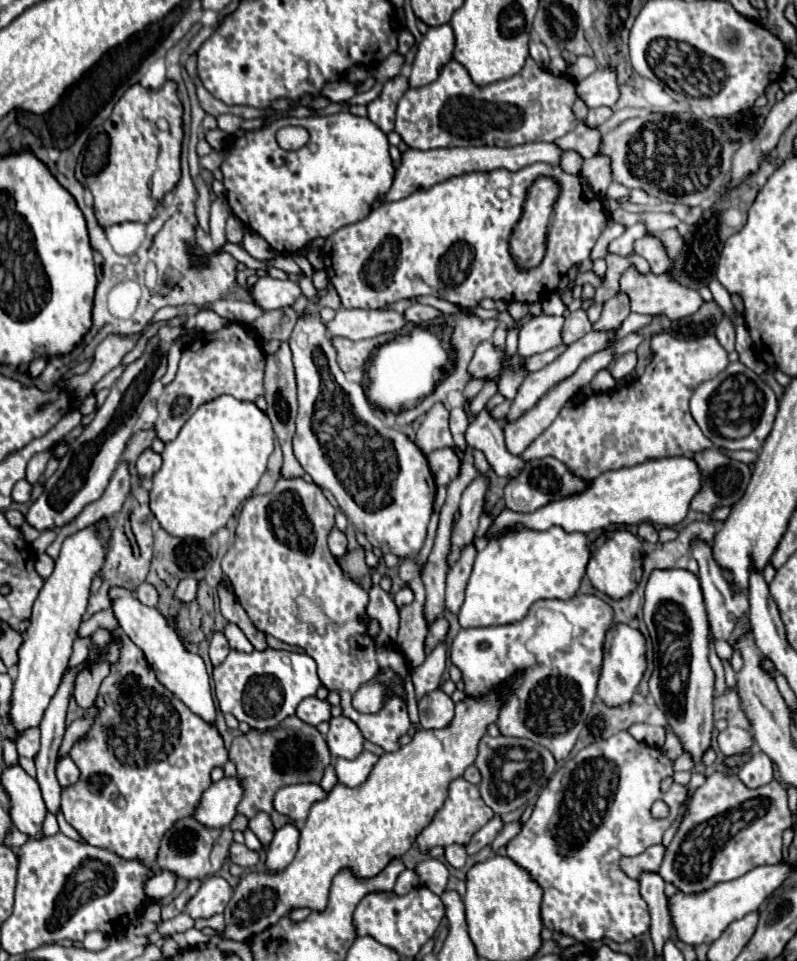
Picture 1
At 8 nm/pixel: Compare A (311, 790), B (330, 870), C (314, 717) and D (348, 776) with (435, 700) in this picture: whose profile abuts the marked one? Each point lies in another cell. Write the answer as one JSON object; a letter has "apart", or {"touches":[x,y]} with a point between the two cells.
{"A":"apart","B":{"touches":[442,727]},"C":"apart","D":"apart"}

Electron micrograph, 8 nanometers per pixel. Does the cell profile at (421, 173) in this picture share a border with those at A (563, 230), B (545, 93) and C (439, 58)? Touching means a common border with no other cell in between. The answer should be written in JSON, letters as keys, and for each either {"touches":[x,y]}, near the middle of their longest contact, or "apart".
{"A":{"touches":[470,173]},"B":{"touches":[480,145]},"C":"apart"}

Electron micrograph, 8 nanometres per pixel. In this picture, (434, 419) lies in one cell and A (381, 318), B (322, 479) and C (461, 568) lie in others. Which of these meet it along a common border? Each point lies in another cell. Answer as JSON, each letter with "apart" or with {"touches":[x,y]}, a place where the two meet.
{"A":"apart","B":{"touches":[418,448]},"C":"apart"}

